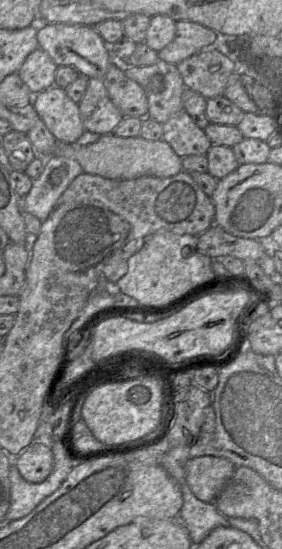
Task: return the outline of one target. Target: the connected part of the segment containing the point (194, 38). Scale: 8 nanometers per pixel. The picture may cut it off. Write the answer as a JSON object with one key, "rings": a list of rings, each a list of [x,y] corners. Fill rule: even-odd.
{"rings":[[[178,21],[175,38],[158,52],[158,58],[177,65],[198,52],[218,45],[220,36],[212,29],[191,21]]]}

